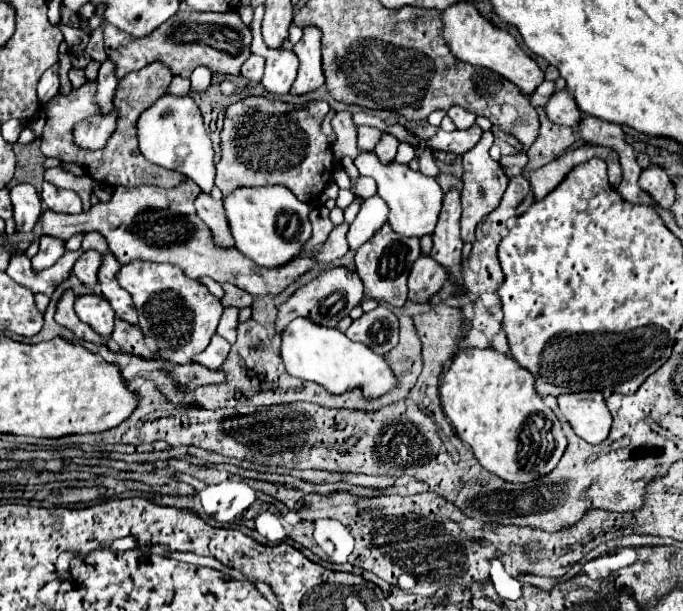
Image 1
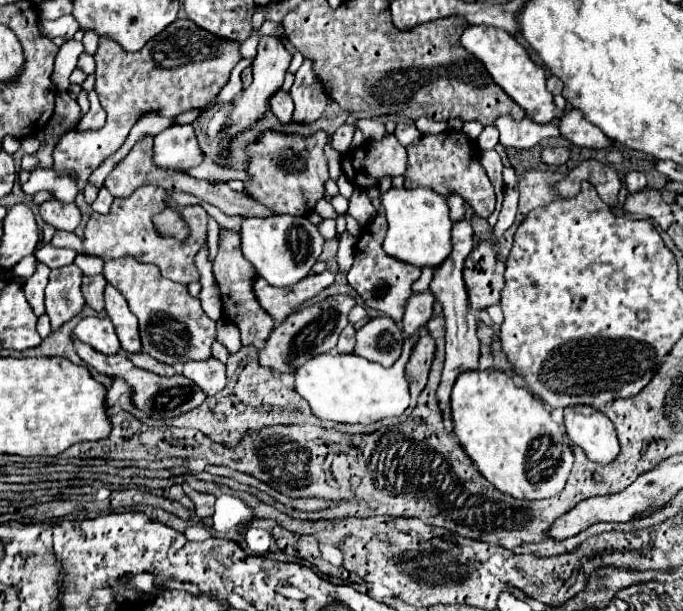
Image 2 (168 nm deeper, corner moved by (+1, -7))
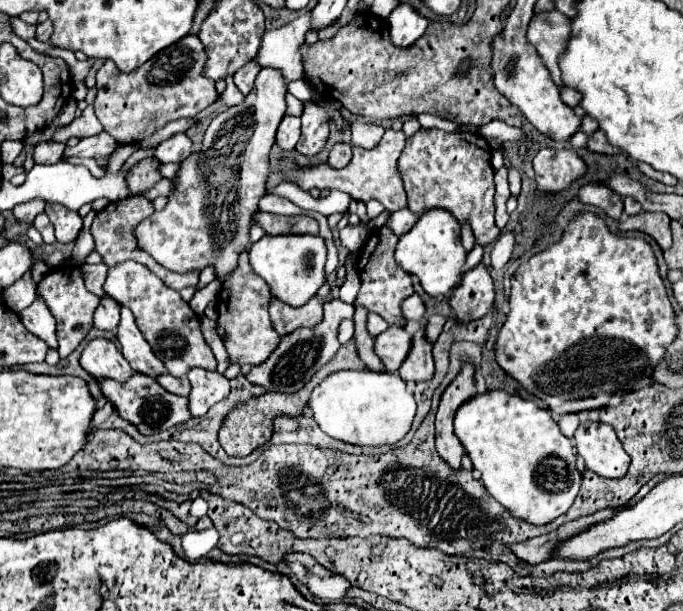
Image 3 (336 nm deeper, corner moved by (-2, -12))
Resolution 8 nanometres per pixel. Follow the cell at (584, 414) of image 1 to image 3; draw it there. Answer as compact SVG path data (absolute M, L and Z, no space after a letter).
M586 422L576 430L574 444L576 444L578 456L584 458L586 468L592 470L594 474L598 474L602 478L622 478L622 476L626 476L628 464L630 464L630 456L624 452L622 442L618 440L618 436L616 436L612 426L602 424L602 422Z

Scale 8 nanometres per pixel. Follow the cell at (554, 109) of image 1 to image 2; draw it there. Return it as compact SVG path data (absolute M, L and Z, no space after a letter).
M577 109L563 113L563 117L559 119L559 133L563 137L567 137L571 143L581 145L581 147L601 149L601 147L611 145L611 141L603 135L603 131L599 131L599 127L591 125Z

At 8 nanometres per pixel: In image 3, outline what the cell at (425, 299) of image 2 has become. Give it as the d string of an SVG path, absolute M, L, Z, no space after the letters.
M424 330L414 336L412 350L404 364L400 366L398 374L404 382L426 382L434 376L434 360L432 360L432 346L424 338Z

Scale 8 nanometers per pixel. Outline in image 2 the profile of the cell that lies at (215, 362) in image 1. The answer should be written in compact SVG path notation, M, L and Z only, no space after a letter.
M211 357L207 361L189 361L183 367L183 375L199 385L207 395L215 395L225 387L225 363Z

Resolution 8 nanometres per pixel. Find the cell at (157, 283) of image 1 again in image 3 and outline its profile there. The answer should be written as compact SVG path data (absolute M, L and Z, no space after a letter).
M122 262L108 270L104 290L120 306L126 306L136 316L136 324L154 354L164 362L168 374L180 378L190 372L190 368L216 370L216 358L200 332L200 318L192 312L188 302L180 294L168 288L158 276L154 276L146 266L138 262Z

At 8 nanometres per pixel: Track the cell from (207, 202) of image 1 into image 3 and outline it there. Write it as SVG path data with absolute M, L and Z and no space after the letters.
M248 252L240 254L236 272L226 280L218 294L218 336L224 342L224 348L228 352L230 364L240 366L258 366L262 364L278 346L280 336L274 332L270 316L268 316L268 304L270 304L270 288L268 284L250 268Z

